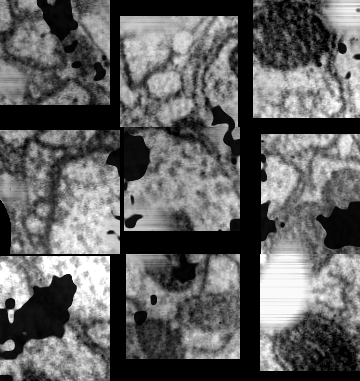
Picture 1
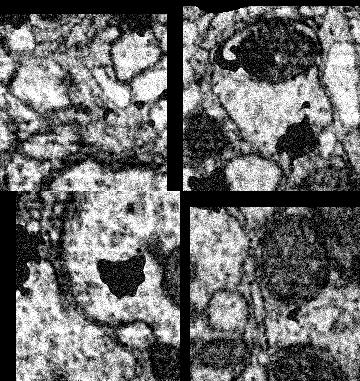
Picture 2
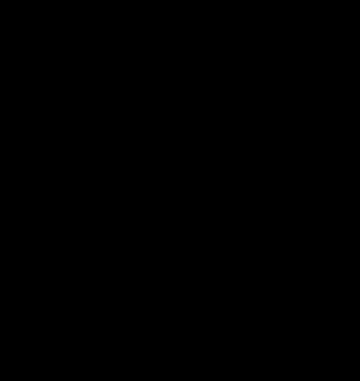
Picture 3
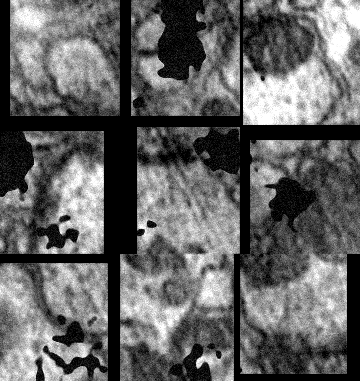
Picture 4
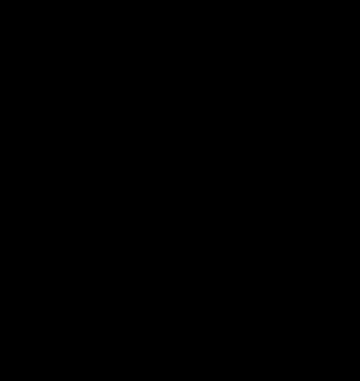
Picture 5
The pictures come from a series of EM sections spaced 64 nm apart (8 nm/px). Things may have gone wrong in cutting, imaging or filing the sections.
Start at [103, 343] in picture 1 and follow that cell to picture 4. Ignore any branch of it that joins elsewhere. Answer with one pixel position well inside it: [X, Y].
[129, 335]

